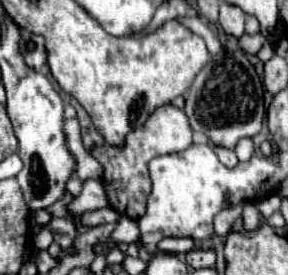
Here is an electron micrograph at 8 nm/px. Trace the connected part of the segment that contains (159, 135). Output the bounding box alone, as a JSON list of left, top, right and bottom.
[91,104,193,218]

